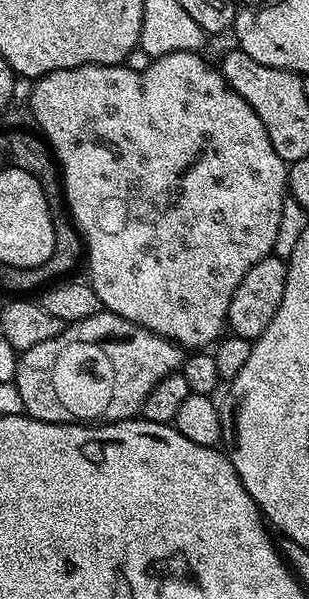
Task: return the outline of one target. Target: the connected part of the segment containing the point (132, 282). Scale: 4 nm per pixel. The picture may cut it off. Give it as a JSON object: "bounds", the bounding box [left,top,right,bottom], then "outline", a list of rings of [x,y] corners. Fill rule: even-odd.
{"bounds":[28,52,288,350],"outline":[[[198,52],[170,53],[151,59],[150,65],[142,69],[126,68],[122,64],[85,64],[56,70],[33,81],[28,101],[37,131],[44,137],[60,169],[65,207],[82,234],[84,256],[87,261],[90,259],[88,283],[96,290],[96,298],[100,298],[105,311],[120,314],[120,318],[128,318],[128,322],[136,322],[181,344],[186,350],[209,349],[223,335],[227,327],[228,306],[232,302],[232,294],[236,294],[236,286],[240,286],[244,274],[248,274],[248,270],[252,270],[260,258],[274,251],[280,210],[288,198],[288,168],[280,154],[272,150],[264,122],[256,118],[256,110],[252,110],[252,106],[244,102],[240,94],[227,86],[221,71],[215,65],[213,68],[202,56]]]}

